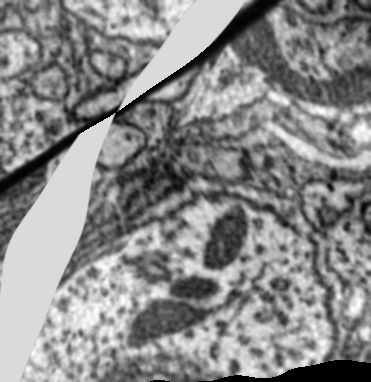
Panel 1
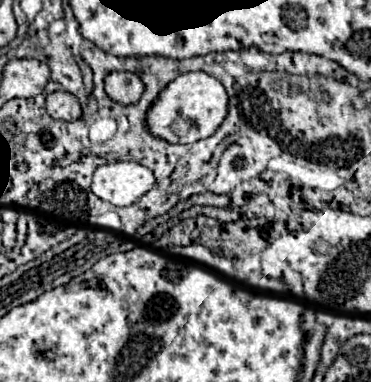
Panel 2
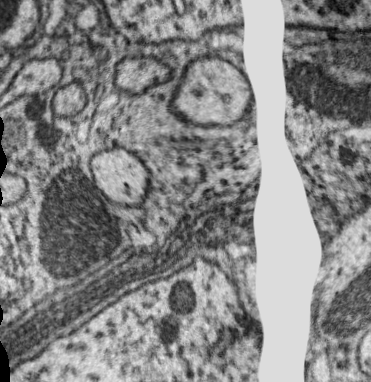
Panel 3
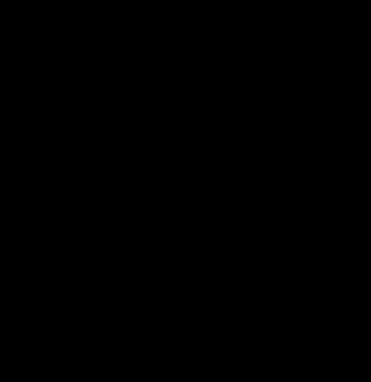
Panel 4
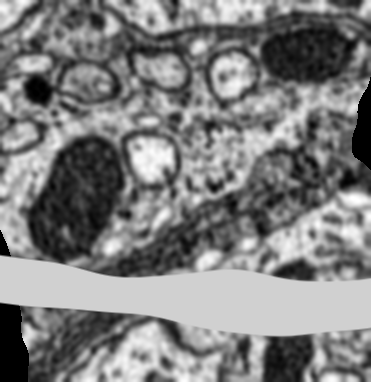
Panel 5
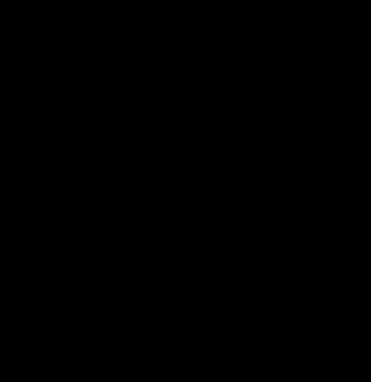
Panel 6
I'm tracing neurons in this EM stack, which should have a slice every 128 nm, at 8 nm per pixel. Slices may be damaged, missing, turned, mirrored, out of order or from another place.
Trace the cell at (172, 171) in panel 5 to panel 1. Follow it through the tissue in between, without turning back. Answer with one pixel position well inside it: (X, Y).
(111, 145)

